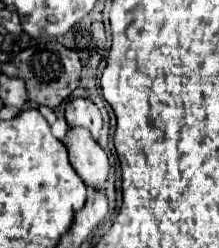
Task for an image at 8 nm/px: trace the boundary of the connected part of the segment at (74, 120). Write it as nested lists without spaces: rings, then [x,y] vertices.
[[[72,98],[66,106],[66,122],[68,126],[80,126],[90,130],[92,138],[98,140],[102,130],[100,110],[88,98]]]

